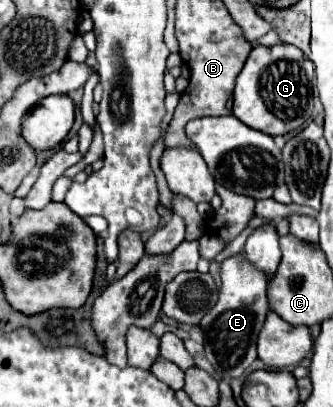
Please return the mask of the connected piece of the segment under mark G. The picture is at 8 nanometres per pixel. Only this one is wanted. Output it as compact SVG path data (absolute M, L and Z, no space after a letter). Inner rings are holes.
M255 45L241 69L233 91L233 115L245 125L269 133L287 135L305 125L313 111L311 79L315 77L313 63L295 45Z

